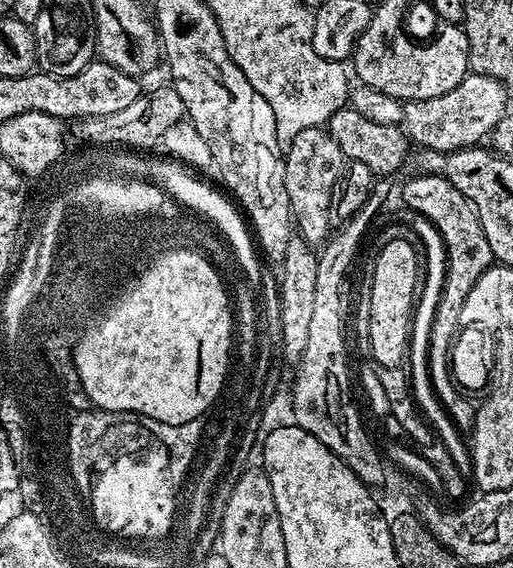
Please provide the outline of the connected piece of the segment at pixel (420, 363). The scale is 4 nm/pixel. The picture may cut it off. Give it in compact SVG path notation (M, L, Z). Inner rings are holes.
M403 206L401 210L392 215L392 222L407 223L413 231L418 234L423 249L423 281L416 299L415 310L412 313L411 325L411 346L408 348L407 368L410 377L410 388L413 399L418 409L422 412L425 420L431 425L432 431L448 450L456 468L464 475L472 473L470 449L465 440L462 440L462 433L455 425L455 421L448 415L446 408L439 400L438 392L435 391L431 380L431 372L428 370L428 340L429 330L432 328L433 314L435 314L437 302L442 294L444 285L444 274L447 272L447 252L440 232L427 218L417 214L411 208Z

